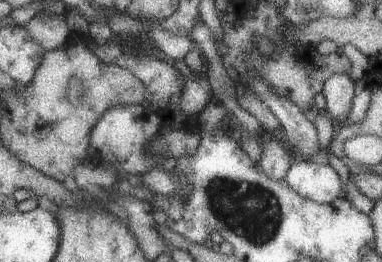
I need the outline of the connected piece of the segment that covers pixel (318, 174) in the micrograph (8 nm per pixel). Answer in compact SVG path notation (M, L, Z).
M295 158L294 162L290 164L290 168L286 170L283 179L296 194L317 203L330 204L330 202L334 202L337 198L345 198L345 194L340 187L341 181L338 174L329 164L325 163L324 160L311 161Z

